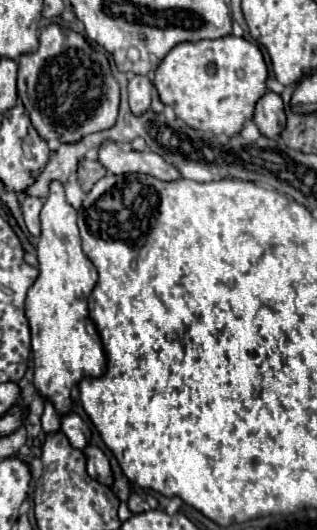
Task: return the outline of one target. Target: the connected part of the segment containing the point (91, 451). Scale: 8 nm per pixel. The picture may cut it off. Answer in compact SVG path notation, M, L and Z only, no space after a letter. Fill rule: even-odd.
M88 445L82 453L86 455L88 475L98 479L104 485L112 485L112 471L110 471L110 463L108 463L106 455L96 445Z

